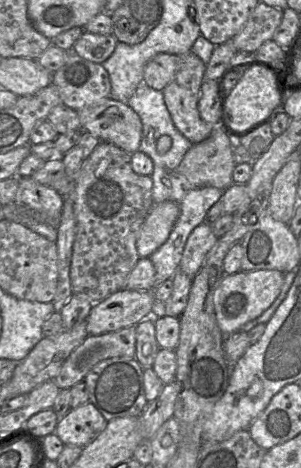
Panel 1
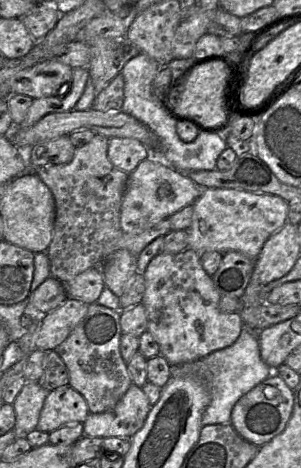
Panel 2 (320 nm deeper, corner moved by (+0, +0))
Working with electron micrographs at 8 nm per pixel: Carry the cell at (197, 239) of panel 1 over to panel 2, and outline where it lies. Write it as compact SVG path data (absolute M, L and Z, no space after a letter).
M187 249L178 254L160 253L150 261L143 277L146 289L142 304L147 312L148 332L159 344L160 355L173 368L227 348L239 338L243 320L238 312L224 313L220 310L222 296L217 291L212 277L203 269L198 252Z

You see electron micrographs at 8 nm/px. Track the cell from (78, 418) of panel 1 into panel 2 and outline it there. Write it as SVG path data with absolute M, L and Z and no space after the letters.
M70 385L49 391L40 412L37 429L50 433L69 423L83 423L89 414L84 397Z

